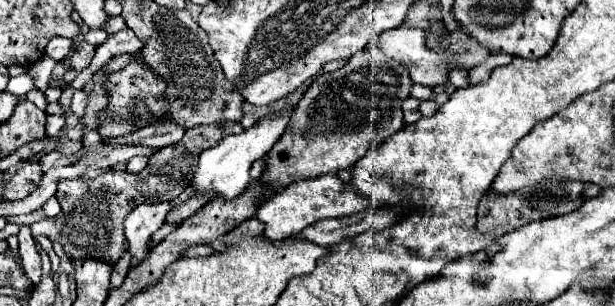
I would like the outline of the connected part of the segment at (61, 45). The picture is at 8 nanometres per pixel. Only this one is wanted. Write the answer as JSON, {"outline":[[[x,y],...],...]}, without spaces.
{"outline":[[[53,37],[45,49],[45,55],[49,55],[51,59],[63,61],[65,57],[69,57],[69,53],[73,51],[73,41],[67,37]]]}

